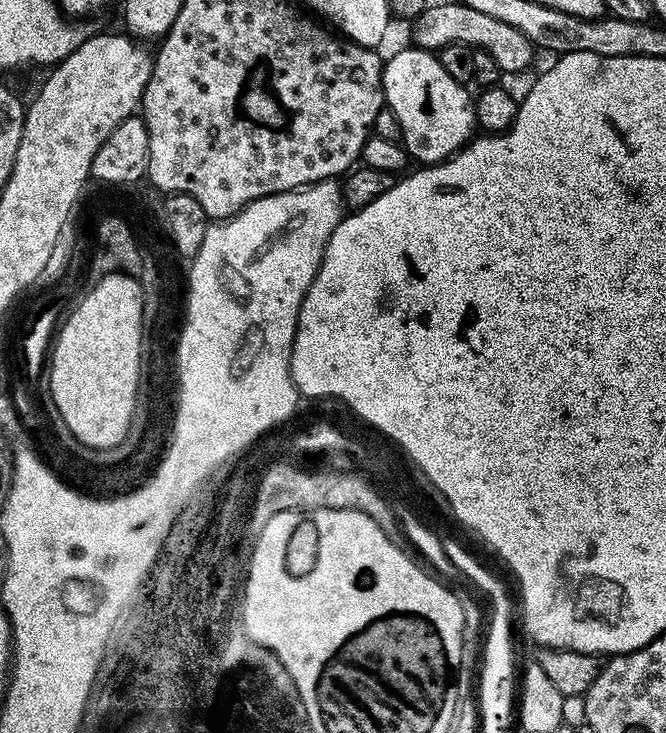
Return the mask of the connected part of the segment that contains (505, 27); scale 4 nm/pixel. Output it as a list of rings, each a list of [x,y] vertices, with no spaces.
[[[462,2],[456,4],[436,4],[425,8],[421,16],[417,16],[412,28],[411,43],[425,50],[439,50],[448,44],[470,44],[473,48],[486,48],[490,58],[500,68],[501,73],[520,72],[532,60],[534,48],[527,37],[514,26],[499,21],[498,18],[487,17],[478,13]]]

